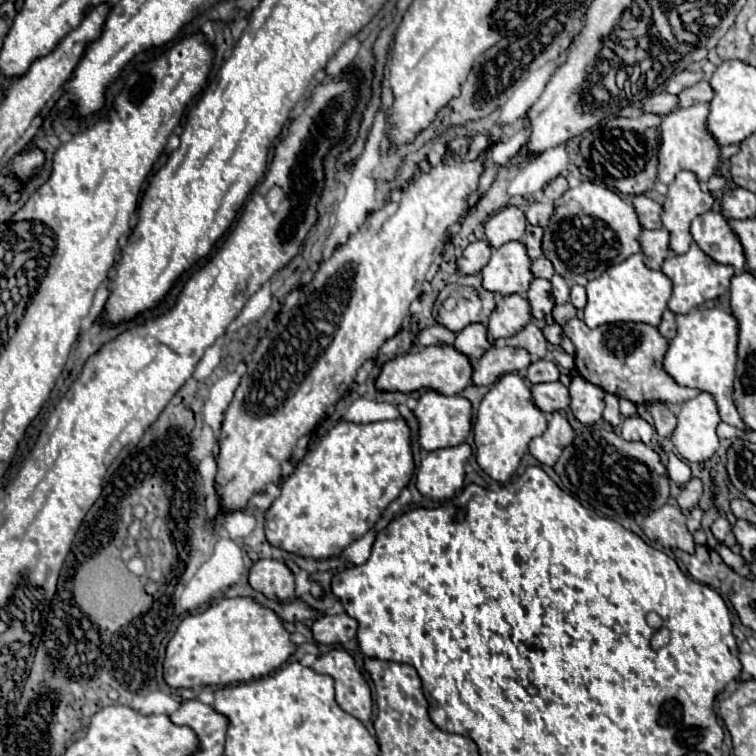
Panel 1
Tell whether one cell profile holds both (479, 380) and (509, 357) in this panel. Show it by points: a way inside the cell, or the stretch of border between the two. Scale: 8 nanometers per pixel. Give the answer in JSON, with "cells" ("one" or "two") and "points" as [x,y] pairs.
{"cells":"one","points":[[495,367]]}

